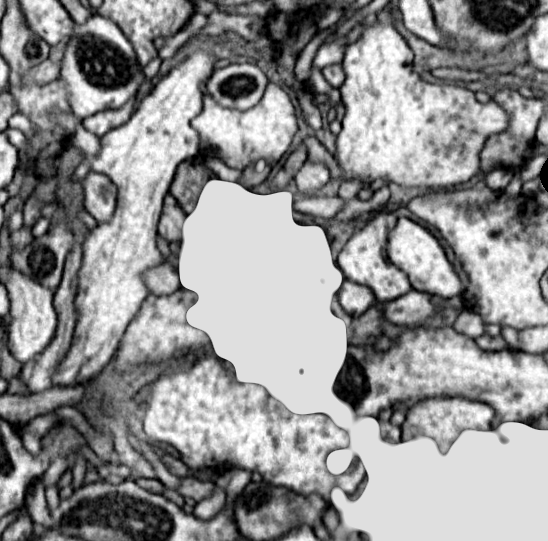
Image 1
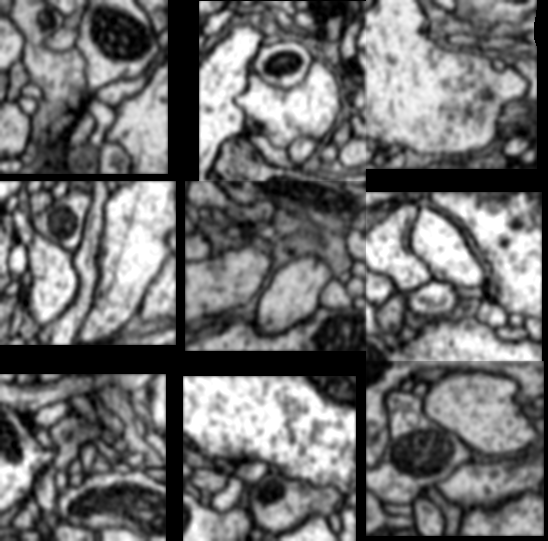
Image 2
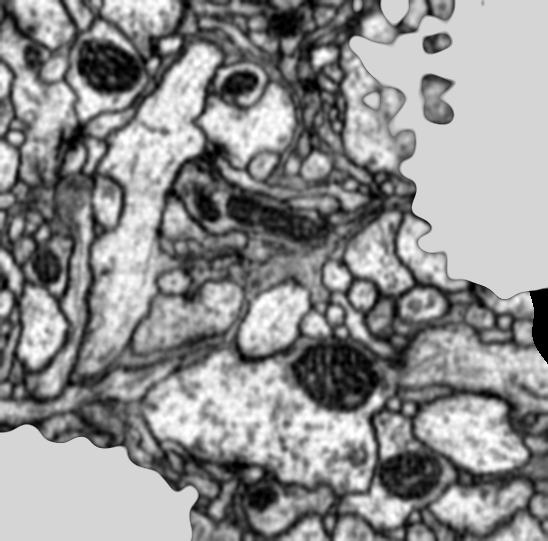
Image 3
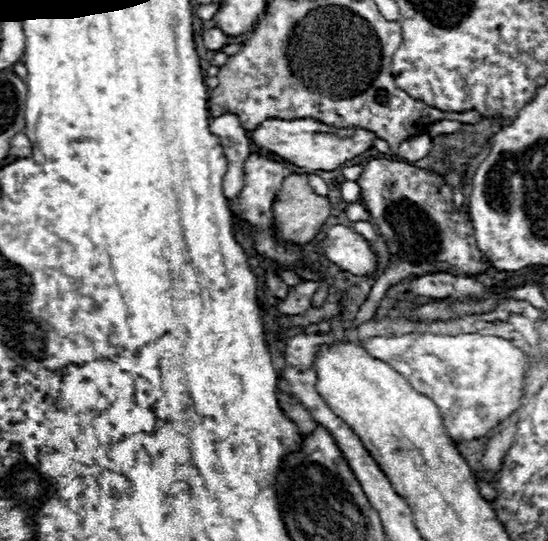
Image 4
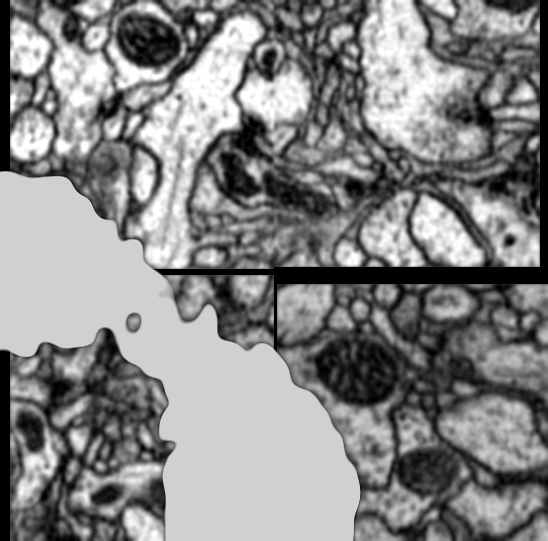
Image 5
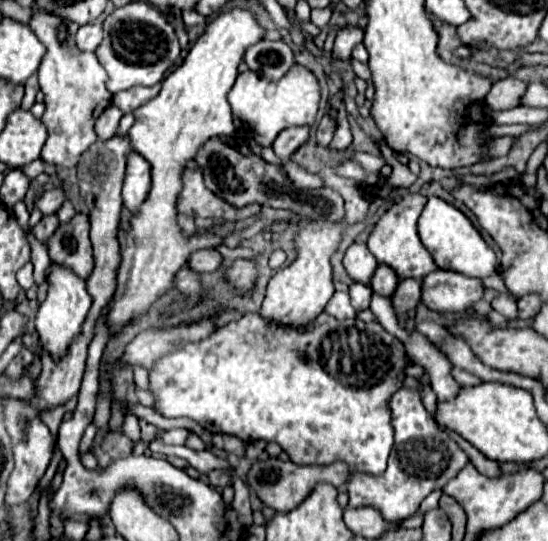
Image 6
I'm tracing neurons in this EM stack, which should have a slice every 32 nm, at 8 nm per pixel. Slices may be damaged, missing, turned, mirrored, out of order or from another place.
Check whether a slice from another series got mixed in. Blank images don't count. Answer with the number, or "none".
4

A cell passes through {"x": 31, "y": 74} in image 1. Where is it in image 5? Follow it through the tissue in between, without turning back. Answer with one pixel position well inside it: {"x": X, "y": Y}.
{"x": 98, "y": 35}

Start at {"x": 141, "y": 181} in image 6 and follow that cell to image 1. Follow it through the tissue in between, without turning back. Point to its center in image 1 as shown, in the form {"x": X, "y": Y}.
{"x": 99, "y": 195}

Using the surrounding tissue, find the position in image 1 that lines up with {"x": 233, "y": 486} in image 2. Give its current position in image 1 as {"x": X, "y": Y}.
{"x": 217, "y": 494}

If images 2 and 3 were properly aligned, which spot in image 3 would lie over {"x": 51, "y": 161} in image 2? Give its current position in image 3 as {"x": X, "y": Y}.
{"x": 42, "y": 195}

